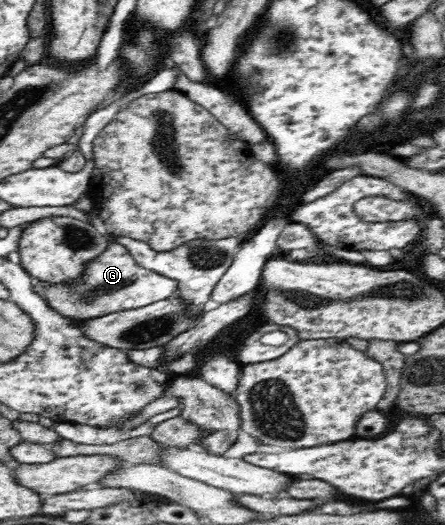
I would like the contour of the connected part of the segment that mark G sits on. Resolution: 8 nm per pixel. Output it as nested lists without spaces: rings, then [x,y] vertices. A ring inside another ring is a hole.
[[[116,241],[109,243],[97,259],[89,261],[83,271],[84,275],[69,286],[55,286],[35,277],[32,277],[32,285],[36,293],[44,297],[54,311],[76,321],[146,307],[171,298],[178,291],[177,281],[141,267],[129,250]]]

